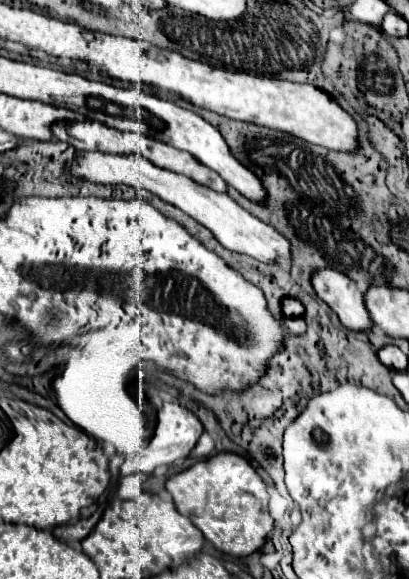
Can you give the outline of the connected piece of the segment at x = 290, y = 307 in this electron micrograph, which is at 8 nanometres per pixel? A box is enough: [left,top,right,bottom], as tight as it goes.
[282,297,304,317]

